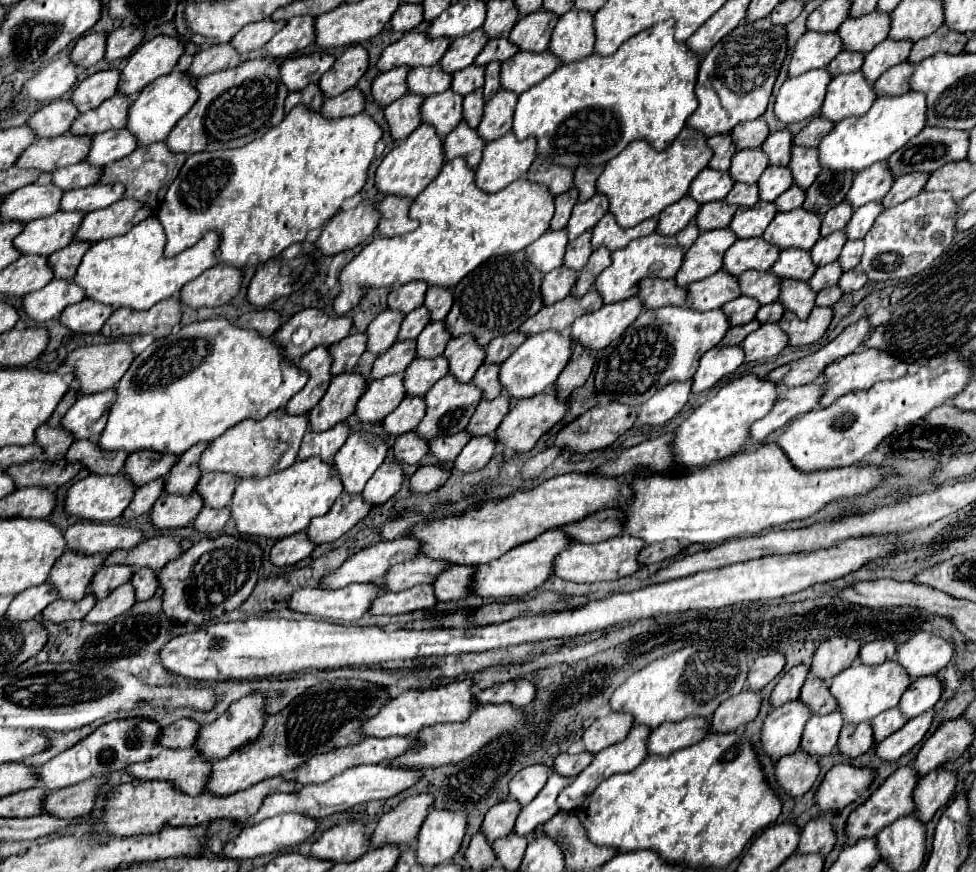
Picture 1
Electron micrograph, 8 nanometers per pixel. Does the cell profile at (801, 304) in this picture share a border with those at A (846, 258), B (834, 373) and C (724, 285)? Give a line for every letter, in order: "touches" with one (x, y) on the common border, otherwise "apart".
A: apart
B: apart
C: apart

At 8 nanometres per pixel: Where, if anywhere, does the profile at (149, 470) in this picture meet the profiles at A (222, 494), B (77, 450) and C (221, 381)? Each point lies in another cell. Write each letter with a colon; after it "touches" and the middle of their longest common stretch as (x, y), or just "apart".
A: apart
B: touches (124, 462)
C: touches (154, 452)

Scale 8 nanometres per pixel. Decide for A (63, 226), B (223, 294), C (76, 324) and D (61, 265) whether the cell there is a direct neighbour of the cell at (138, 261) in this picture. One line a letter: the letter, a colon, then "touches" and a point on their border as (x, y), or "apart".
A: apart
B: touches (195, 277)
C: touches (99, 302)
D: touches (80, 261)

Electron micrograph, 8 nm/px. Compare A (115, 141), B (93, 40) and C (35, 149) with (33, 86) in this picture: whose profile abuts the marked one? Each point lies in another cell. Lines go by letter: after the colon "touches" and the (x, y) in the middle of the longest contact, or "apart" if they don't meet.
A: apart
B: touches (72, 61)
C: apart

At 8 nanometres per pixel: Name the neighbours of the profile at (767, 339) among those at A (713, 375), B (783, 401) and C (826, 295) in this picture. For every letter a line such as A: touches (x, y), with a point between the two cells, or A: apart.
A: touches (743, 353)
B: apart
C: apart

